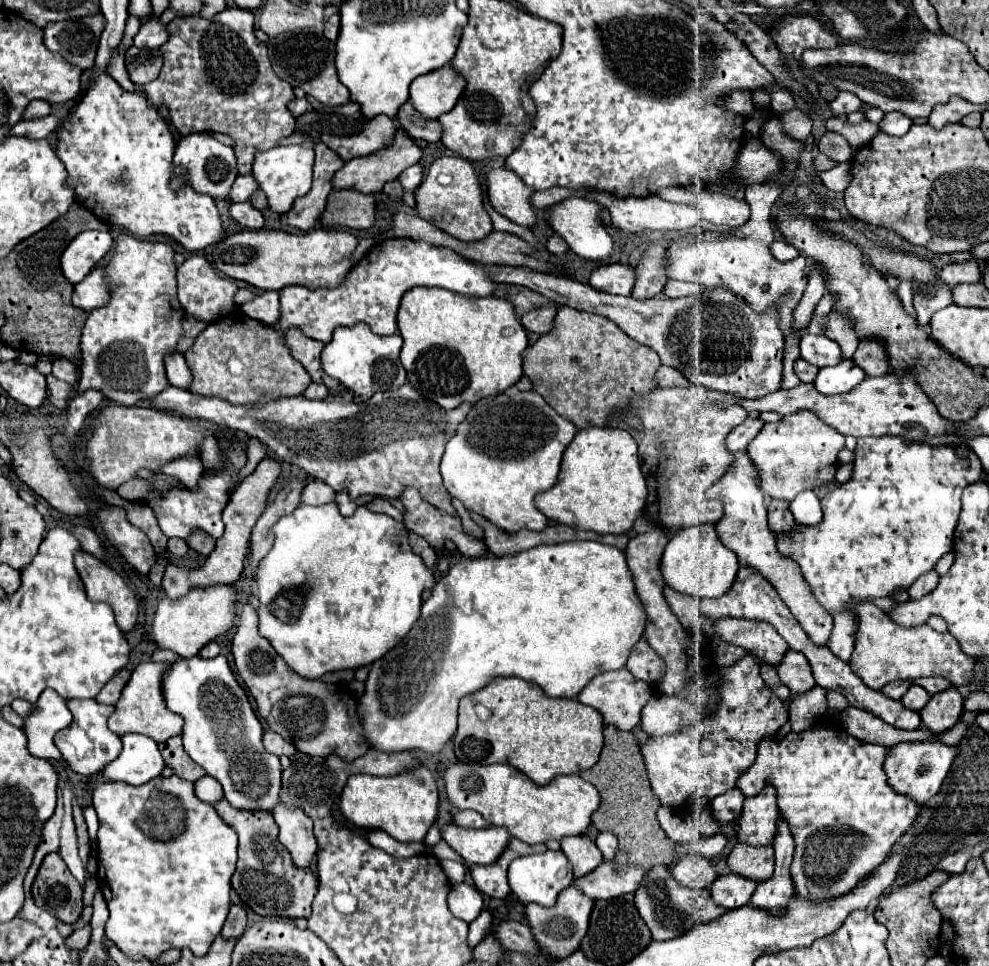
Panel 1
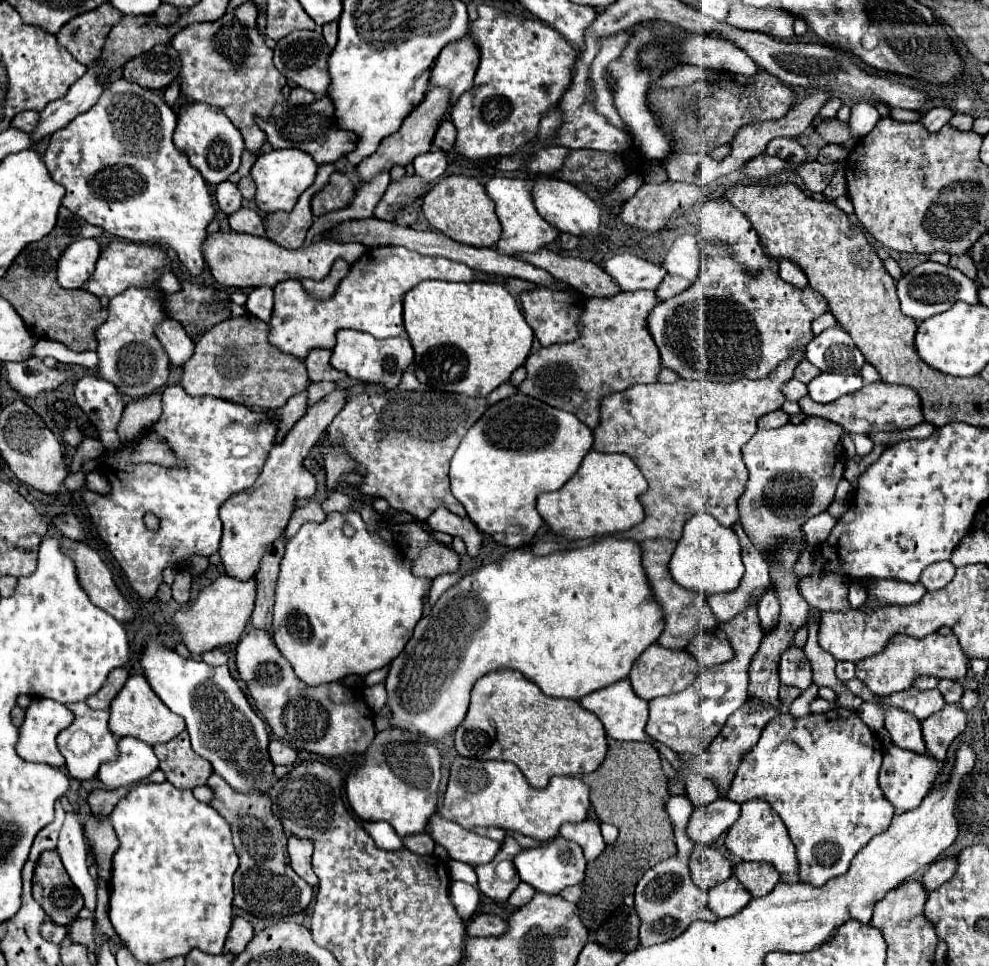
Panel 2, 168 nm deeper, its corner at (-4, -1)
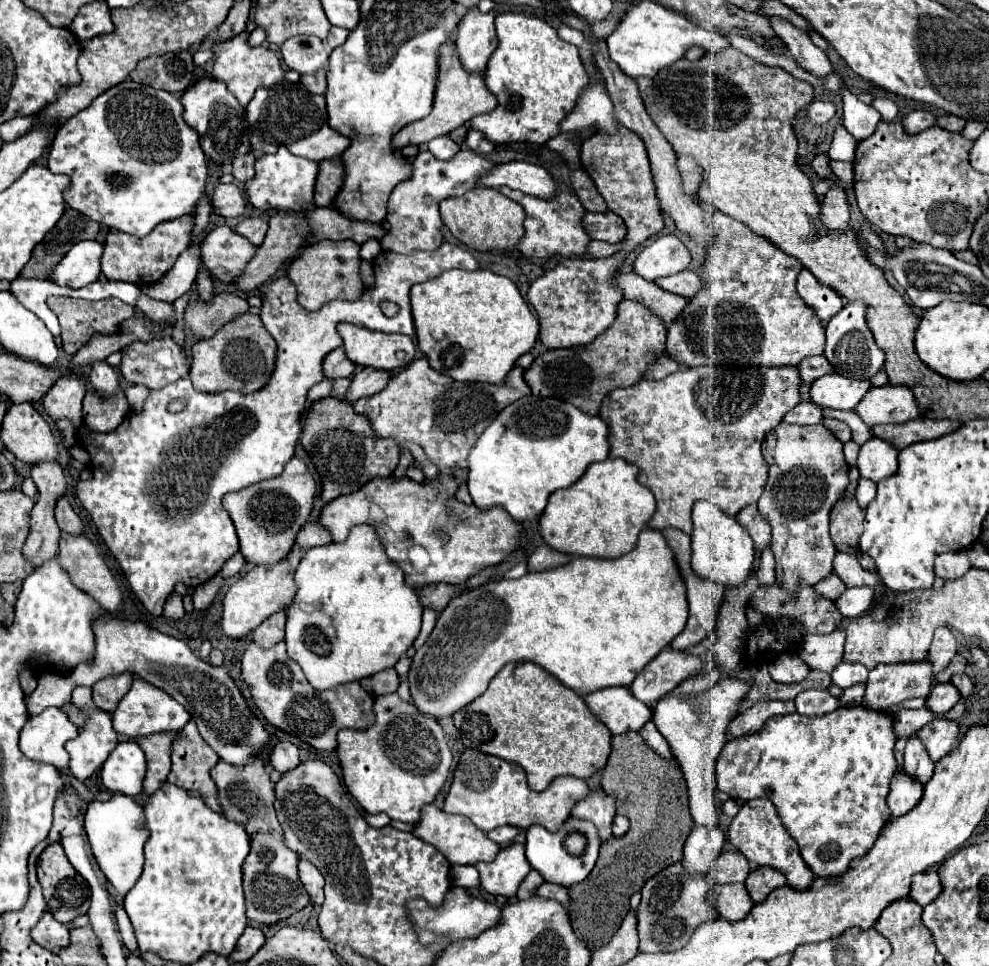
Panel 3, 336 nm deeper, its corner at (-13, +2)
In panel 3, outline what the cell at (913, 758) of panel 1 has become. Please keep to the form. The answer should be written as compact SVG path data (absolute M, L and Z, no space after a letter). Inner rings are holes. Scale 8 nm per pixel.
M898 772L892 778L890 784L890 794L888 794L888 810L890 816L902 816L906 812L910 812L922 798L922 784L918 784L916 780L908 778L904 772Z

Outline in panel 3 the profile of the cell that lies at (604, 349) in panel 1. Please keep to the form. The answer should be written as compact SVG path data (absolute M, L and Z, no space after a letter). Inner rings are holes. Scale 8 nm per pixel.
M622 300L614 324L594 342L582 348L550 350L540 354L530 368L524 370L524 380L534 396L554 396L568 400L586 414L598 414L604 396L614 388L626 388L644 378L646 366L656 354L666 348L666 326L646 306L636 300Z

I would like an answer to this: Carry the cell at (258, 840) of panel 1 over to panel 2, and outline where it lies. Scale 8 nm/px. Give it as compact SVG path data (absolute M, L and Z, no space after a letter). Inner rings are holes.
M211 775L207 785L215 791L215 799L211 801L213 809L217 809L229 823L231 823L231 831L233 831L233 845L237 849L237 855L241 859L239 869L235 873L235 899L233 903L245 911L249 911L251 915L259 917L259 919L283 919L287 915L295 915L307 909L307 905L313 901L313 887L307 885L307 881L303 881L289 865L289 857L287 857L287 837L279 825L279 819L275 817L273 809L271 809L271 799L263 797L259 793L235 793L219 775Z

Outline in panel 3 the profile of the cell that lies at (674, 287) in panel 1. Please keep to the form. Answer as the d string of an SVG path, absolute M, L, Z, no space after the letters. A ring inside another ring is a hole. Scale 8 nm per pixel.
M684 270L684 272L678 272L674 276L664 276L664 278L658 278L656 284L672 294L678 294L678 296L686 296L686 298L692 298L696 296L696 292L702 288L702 280L696 272L692 270Z

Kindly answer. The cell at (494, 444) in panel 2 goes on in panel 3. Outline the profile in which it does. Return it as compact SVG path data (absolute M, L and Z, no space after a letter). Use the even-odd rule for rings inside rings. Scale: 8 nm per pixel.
M524 396L504 408L496 420L484 430L468 456L468 490L478 508L502 506L516 522L534 522L546 508L548 496L556 490L572 486L592 462L600 462L610 450L610 428L600 416L588 416L570 402L556 398Z

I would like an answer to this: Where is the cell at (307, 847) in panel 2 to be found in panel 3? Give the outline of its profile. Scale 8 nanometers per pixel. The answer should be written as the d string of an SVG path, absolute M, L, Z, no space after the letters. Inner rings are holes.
M300 860L298 870L300 870L300 882L304 884L304 890L310 896L310 902L314 906L322 906L322 902L324 902L324 892L322 892L322 888L324 888L324 876L308 860Z

